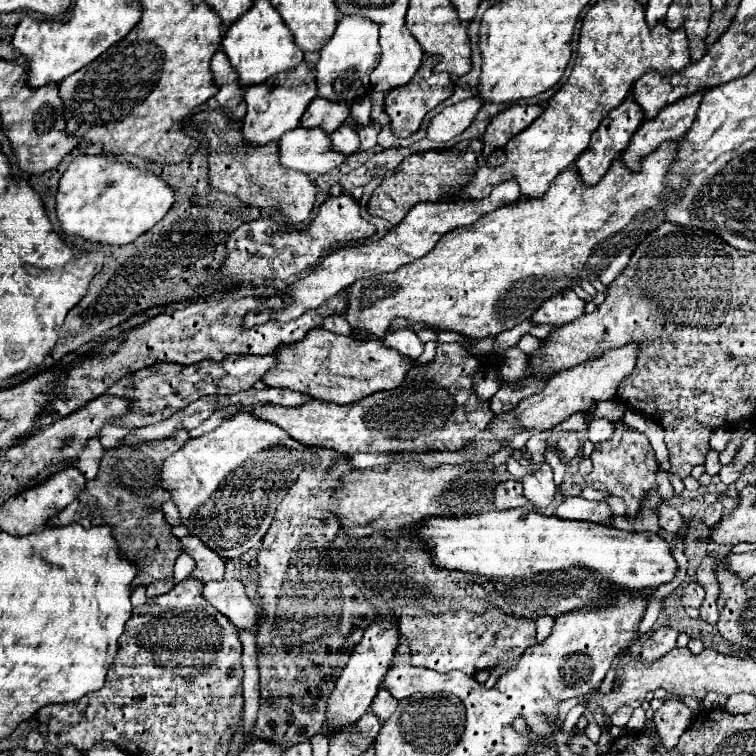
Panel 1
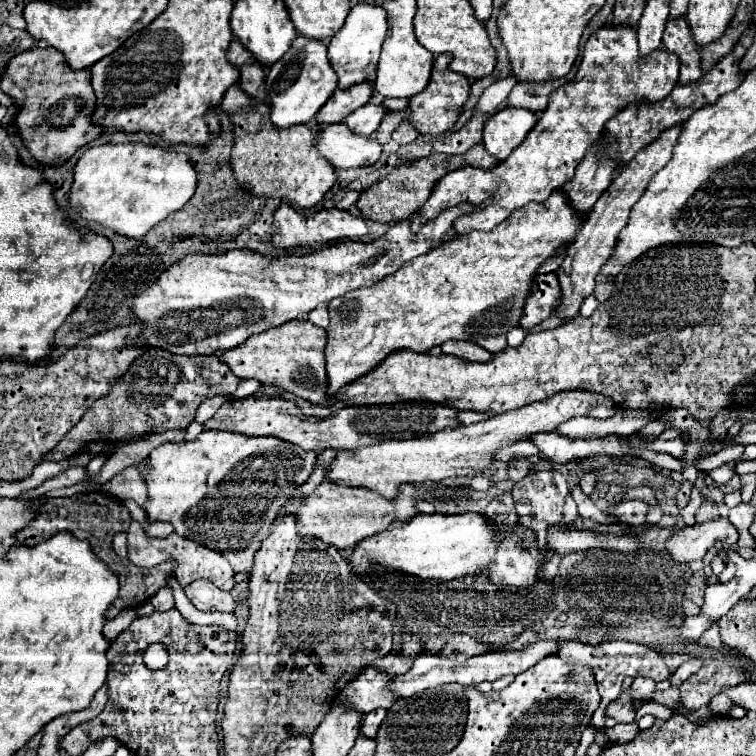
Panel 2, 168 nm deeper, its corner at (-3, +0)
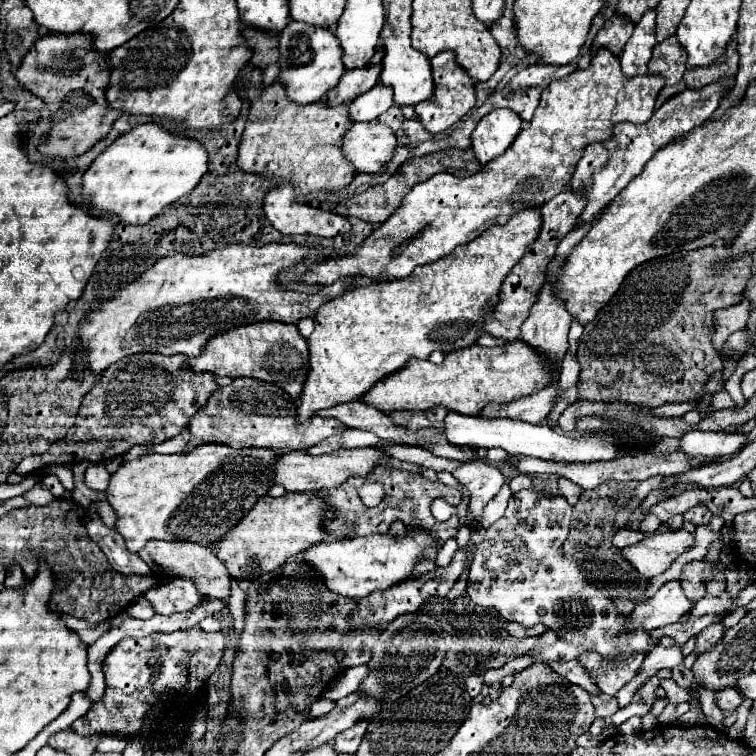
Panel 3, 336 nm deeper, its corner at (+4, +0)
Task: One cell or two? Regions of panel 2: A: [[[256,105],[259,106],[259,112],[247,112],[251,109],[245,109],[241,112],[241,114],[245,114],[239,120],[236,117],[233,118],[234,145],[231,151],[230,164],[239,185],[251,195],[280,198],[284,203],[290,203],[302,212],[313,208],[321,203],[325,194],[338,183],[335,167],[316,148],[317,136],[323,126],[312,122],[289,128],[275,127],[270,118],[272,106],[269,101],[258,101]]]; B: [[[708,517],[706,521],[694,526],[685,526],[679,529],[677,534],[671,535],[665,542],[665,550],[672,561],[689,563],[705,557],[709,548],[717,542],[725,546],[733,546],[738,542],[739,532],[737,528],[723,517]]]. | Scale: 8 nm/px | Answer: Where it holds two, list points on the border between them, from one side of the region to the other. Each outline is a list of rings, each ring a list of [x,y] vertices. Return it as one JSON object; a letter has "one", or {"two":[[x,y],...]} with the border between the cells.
{"A":"one","B":"one"}

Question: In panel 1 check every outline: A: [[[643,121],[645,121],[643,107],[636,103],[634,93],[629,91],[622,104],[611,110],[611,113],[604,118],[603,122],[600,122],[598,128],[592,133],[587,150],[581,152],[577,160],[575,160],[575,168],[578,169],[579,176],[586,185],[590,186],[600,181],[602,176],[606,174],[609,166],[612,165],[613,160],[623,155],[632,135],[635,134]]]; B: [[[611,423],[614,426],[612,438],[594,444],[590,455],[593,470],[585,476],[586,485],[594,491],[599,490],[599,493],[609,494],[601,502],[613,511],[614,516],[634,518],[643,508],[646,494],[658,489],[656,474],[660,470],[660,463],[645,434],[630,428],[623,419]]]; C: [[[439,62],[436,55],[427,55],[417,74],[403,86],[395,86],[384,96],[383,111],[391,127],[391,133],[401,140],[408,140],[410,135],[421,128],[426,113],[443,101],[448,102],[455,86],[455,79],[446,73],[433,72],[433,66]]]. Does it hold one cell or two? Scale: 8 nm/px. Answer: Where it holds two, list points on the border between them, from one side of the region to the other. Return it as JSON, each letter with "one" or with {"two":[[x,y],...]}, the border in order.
{"A":"one","B":{"two":[[609,495],[616,495],[622,500],[626,507],[626,514]]},"C":"one"}

